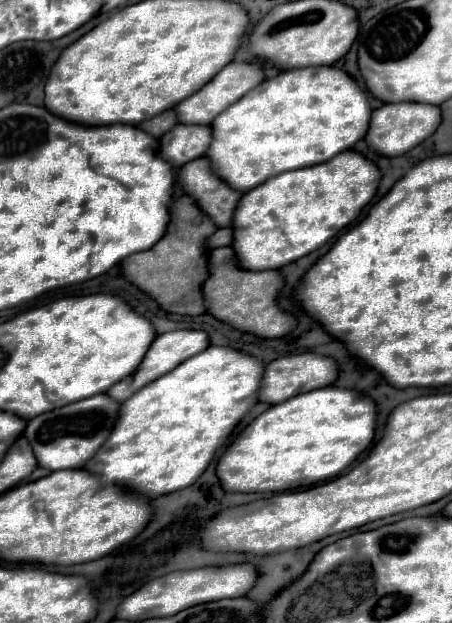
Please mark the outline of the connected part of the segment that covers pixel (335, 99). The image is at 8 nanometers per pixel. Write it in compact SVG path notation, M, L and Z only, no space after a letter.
M336 67L292 69L278 73L274 79L262 81L212 121L212 143L206 151L206 159L210 161L214 173L230 185L230 189L246 193L274 175L326 163L334 155L350 149L366 135L370 113L366 93L348 73Z

